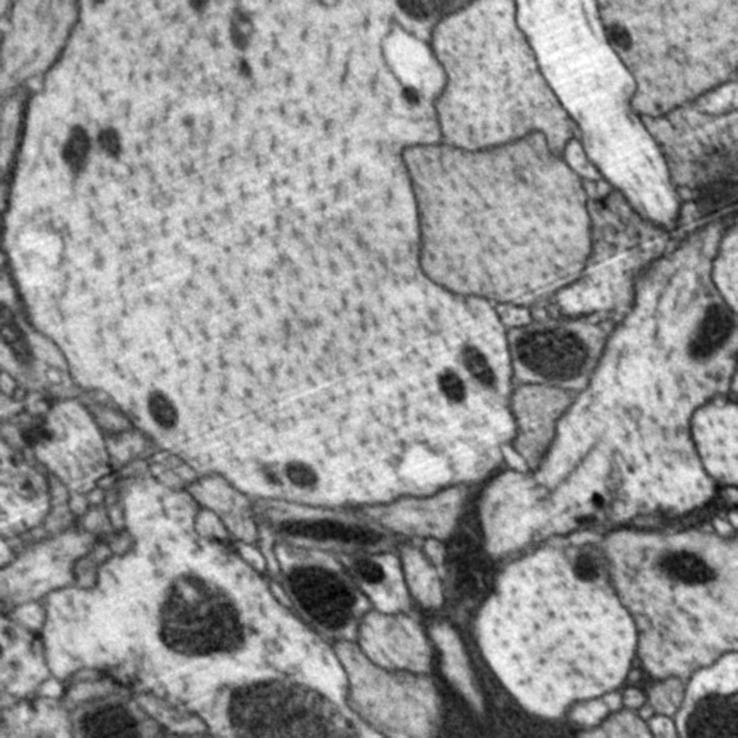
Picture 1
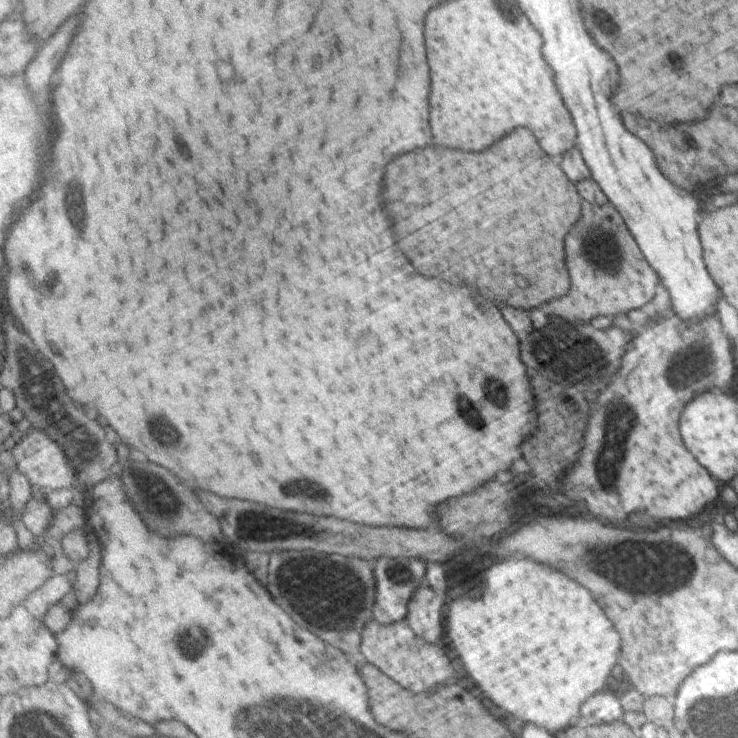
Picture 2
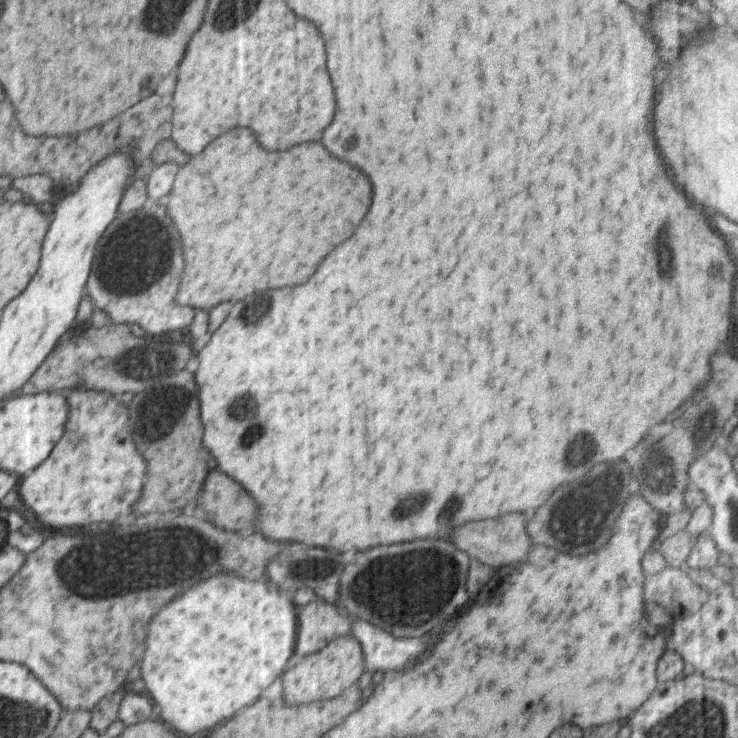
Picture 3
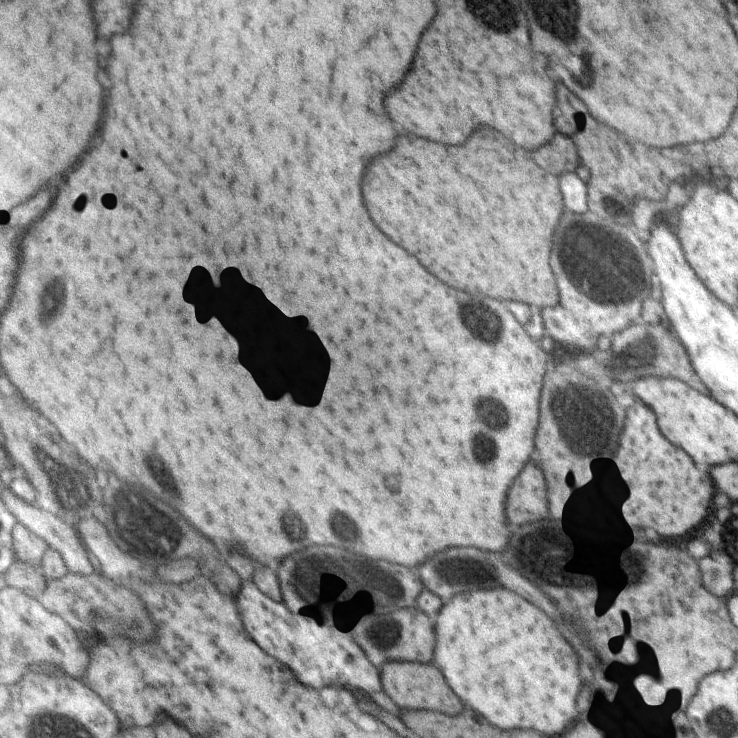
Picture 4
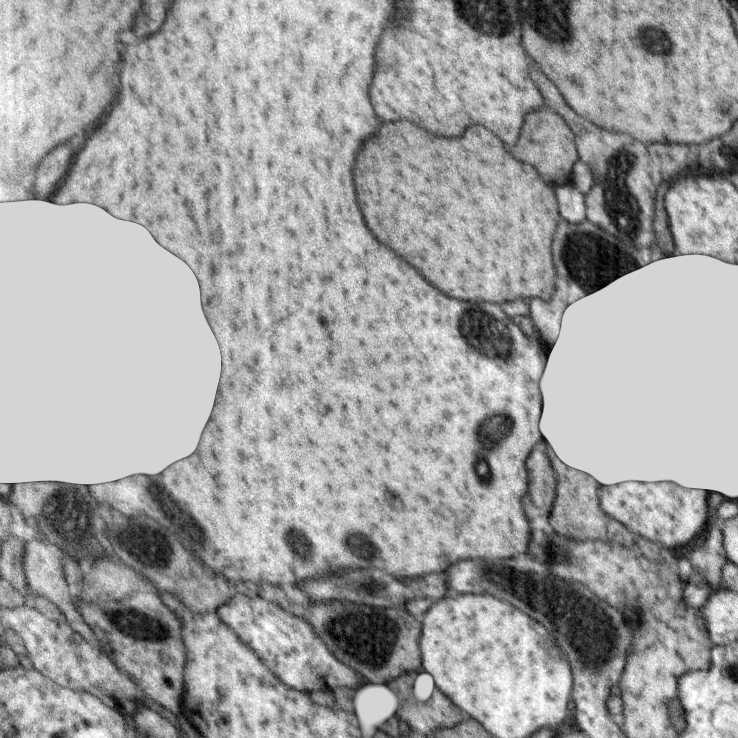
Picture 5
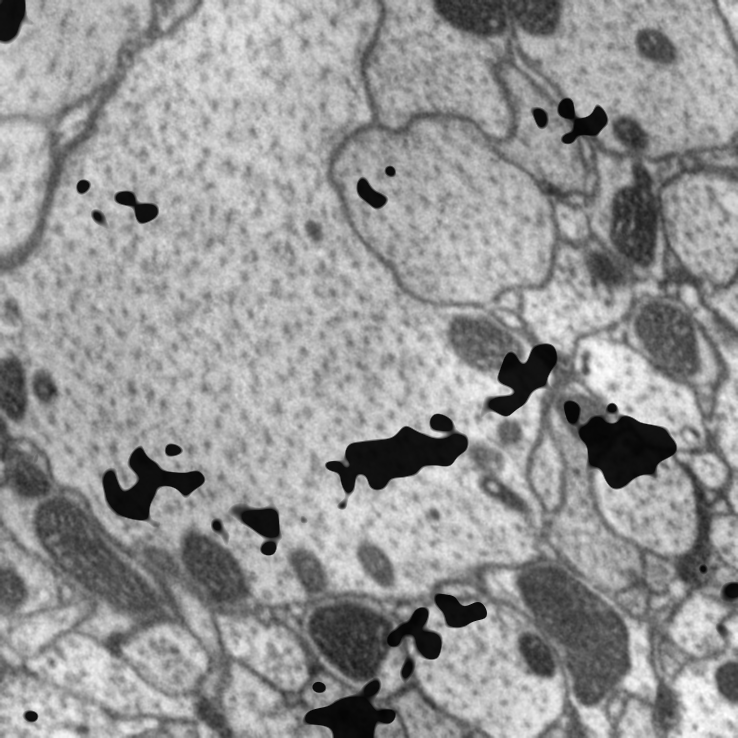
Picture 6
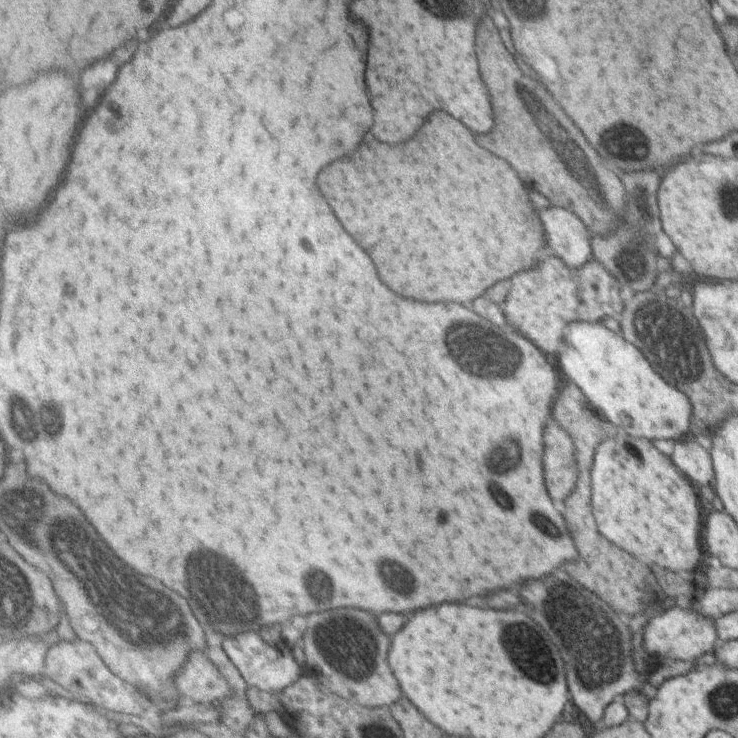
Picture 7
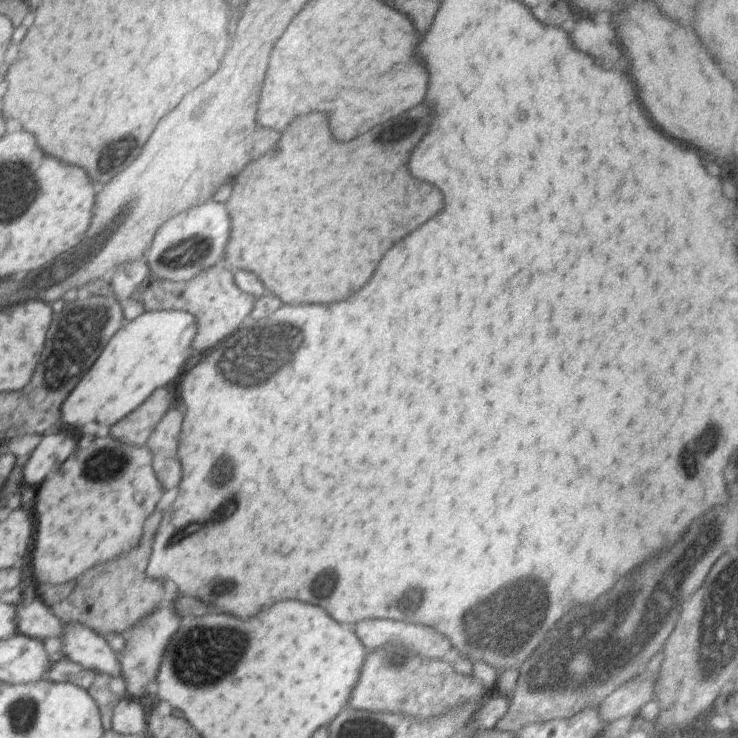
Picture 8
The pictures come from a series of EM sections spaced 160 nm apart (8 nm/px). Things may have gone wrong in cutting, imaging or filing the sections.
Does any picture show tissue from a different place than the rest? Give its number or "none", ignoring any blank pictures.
none

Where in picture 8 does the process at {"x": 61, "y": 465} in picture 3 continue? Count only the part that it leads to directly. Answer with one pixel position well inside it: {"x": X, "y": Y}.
{"x": 91, "y": 511}

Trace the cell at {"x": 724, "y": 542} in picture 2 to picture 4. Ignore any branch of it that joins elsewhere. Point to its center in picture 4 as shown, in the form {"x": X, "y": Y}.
{"x": 716, "y": 569}

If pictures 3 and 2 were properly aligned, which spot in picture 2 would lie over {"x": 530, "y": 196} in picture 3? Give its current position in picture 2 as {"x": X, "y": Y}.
{"x": 207, "y": 196}

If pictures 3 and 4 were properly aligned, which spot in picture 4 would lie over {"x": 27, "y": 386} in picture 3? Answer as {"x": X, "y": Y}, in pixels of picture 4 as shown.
{"x": 710, "y": 386}

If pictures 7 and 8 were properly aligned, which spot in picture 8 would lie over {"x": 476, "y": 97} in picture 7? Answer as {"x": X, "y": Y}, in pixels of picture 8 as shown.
{"x": 261, "y": 97}

